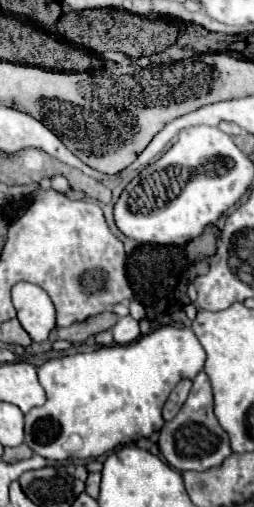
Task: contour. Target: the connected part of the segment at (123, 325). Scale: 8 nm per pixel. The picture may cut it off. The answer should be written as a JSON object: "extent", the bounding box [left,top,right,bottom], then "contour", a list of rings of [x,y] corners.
{"extent":[113,316,139,344],"contour":[[[131,316],[121,318],[115,326],[113,326],[113,339],[116,344],[127,344],[135,342],[139,338],[139,322],[133,320]]]}

